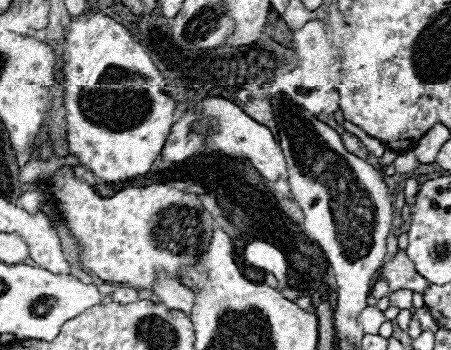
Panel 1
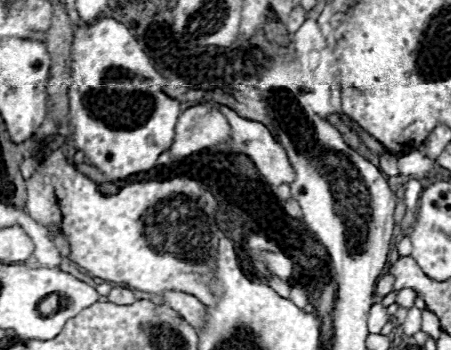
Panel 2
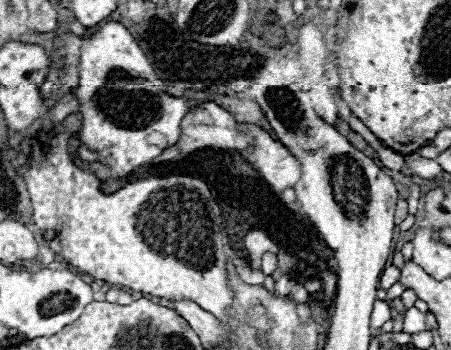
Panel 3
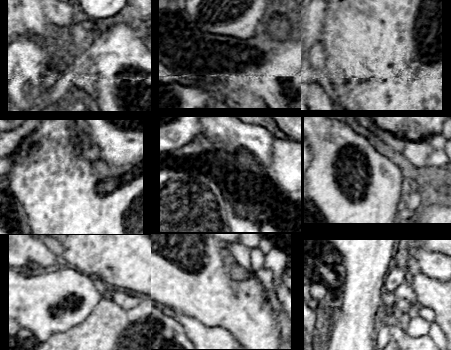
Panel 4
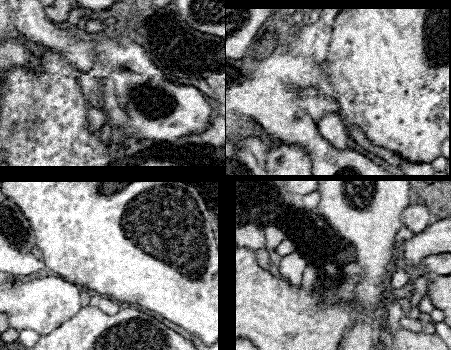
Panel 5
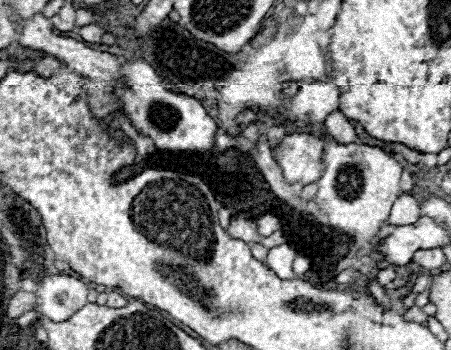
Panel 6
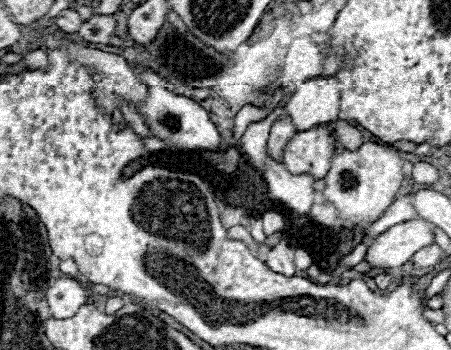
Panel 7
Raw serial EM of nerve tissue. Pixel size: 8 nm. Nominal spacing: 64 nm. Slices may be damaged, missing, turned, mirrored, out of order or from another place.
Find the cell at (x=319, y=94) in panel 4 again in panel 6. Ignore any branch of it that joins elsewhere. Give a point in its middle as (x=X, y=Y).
(x=337, y=126)

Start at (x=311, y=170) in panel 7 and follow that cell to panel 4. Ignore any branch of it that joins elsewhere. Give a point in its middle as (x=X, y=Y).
(x=294, y=165)

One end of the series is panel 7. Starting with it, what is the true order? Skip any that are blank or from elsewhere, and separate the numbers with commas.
7, 6, 5, 4, 3, 2, 1

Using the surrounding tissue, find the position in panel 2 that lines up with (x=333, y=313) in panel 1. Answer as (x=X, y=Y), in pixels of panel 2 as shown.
(x=333, y=313)

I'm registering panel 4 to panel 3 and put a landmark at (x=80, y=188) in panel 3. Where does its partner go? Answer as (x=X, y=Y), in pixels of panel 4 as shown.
(x=72, y=191)

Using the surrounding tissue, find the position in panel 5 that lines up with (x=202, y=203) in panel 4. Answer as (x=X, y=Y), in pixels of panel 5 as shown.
(x=185, y=212)

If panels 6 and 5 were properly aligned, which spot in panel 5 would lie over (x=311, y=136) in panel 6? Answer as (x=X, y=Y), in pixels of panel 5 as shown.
(x=309, y=144)

